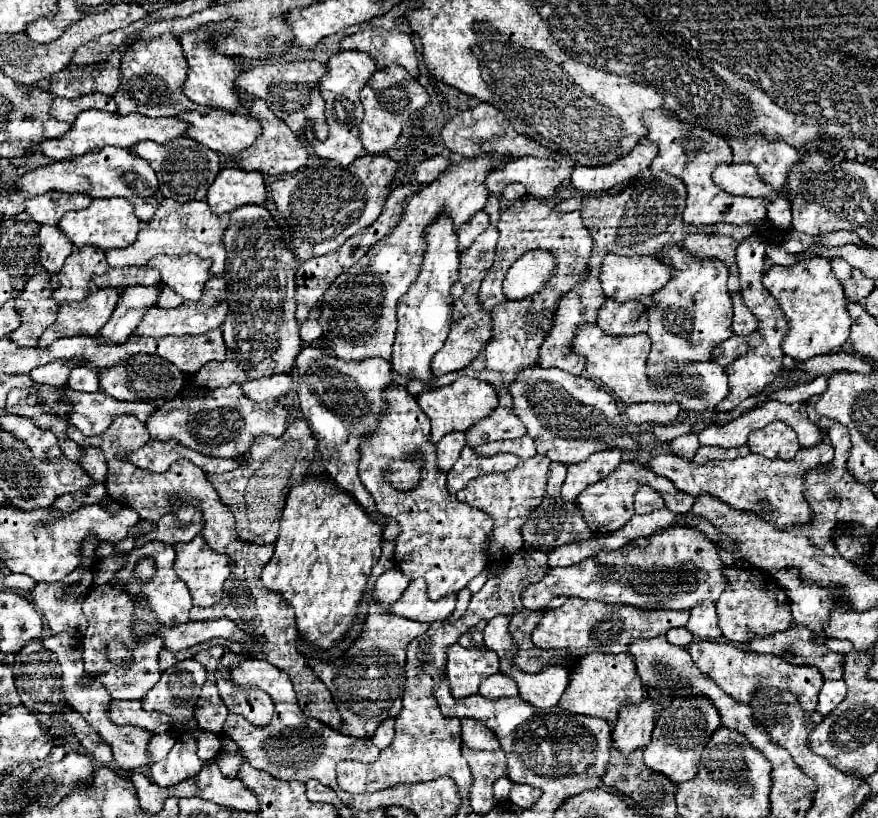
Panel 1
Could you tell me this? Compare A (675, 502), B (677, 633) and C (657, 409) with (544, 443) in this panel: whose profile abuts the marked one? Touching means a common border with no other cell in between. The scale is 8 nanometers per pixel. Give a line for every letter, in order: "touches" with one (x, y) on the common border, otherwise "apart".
A: touches (633, 459)
B: apart
C: touches (624, 416)

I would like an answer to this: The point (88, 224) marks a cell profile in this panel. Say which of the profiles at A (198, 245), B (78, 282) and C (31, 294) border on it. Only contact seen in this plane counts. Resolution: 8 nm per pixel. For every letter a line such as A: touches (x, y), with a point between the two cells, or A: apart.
A: touches (130, 244)
B: touches (90, 245)
C: apart

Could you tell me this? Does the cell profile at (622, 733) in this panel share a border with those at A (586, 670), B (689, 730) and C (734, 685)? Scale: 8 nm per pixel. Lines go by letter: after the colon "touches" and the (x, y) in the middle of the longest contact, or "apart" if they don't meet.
A: touches (623, 705)
B: touches (653, 729)
C: apart

